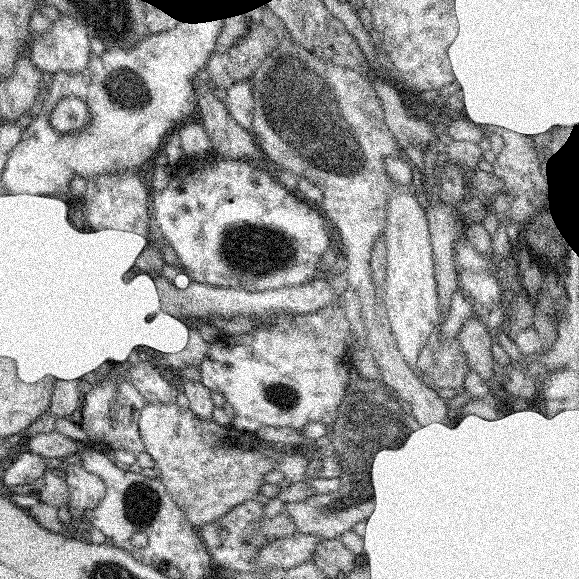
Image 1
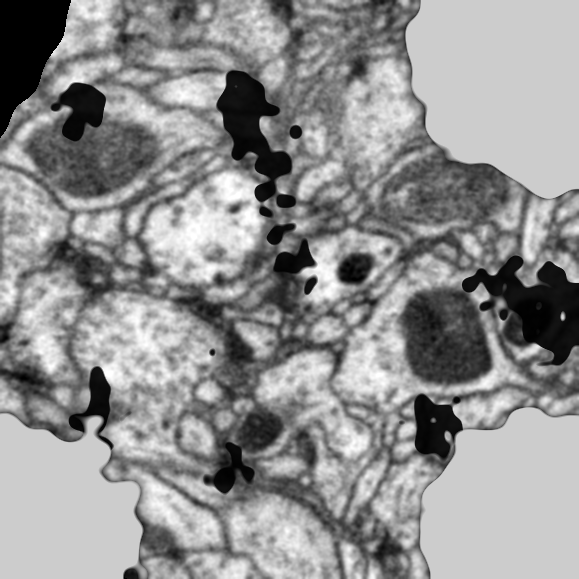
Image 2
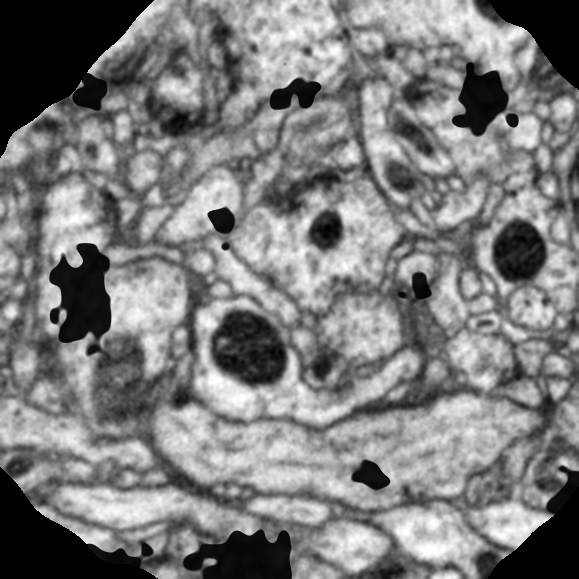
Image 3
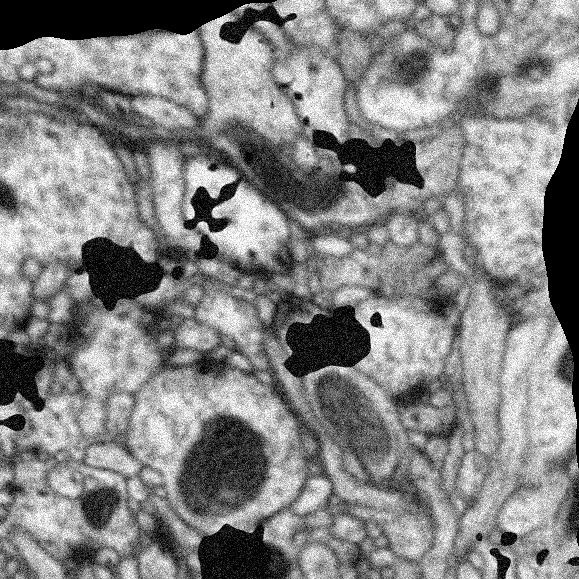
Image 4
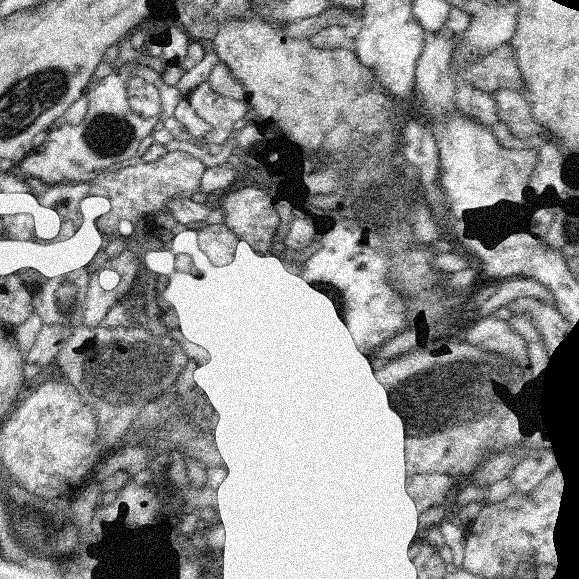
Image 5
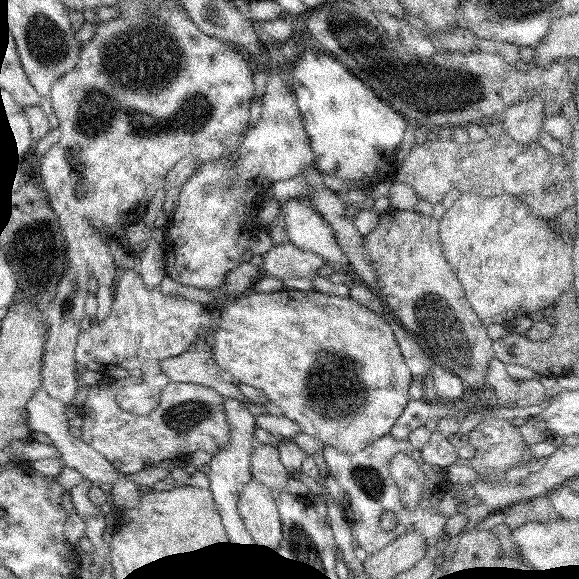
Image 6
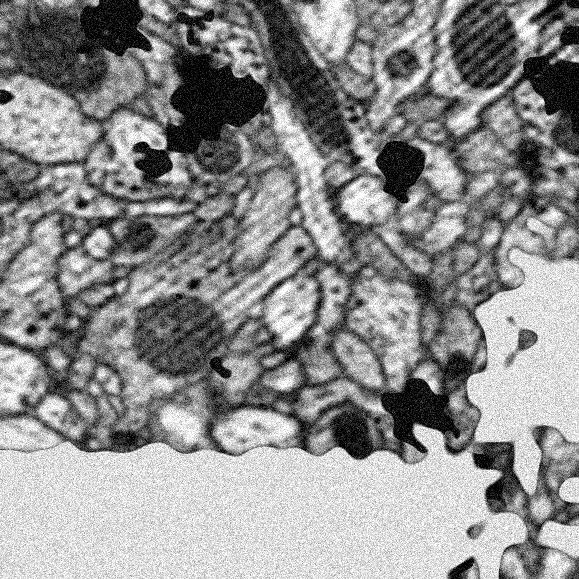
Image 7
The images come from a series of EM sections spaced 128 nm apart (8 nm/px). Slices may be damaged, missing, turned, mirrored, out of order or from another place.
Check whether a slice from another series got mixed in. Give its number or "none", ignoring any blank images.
7

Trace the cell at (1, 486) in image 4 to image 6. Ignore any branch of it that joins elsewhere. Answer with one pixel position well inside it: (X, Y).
(47, 417)

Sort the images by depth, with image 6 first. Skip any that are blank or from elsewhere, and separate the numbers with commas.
6, 4, 2, 1, 5, 3

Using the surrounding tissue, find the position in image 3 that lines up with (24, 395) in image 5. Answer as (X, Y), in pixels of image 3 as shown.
(349, 42)

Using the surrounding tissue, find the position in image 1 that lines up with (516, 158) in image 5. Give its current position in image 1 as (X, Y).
(62, 97)

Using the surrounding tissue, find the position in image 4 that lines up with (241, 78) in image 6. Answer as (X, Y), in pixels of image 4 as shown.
(118, 171)

